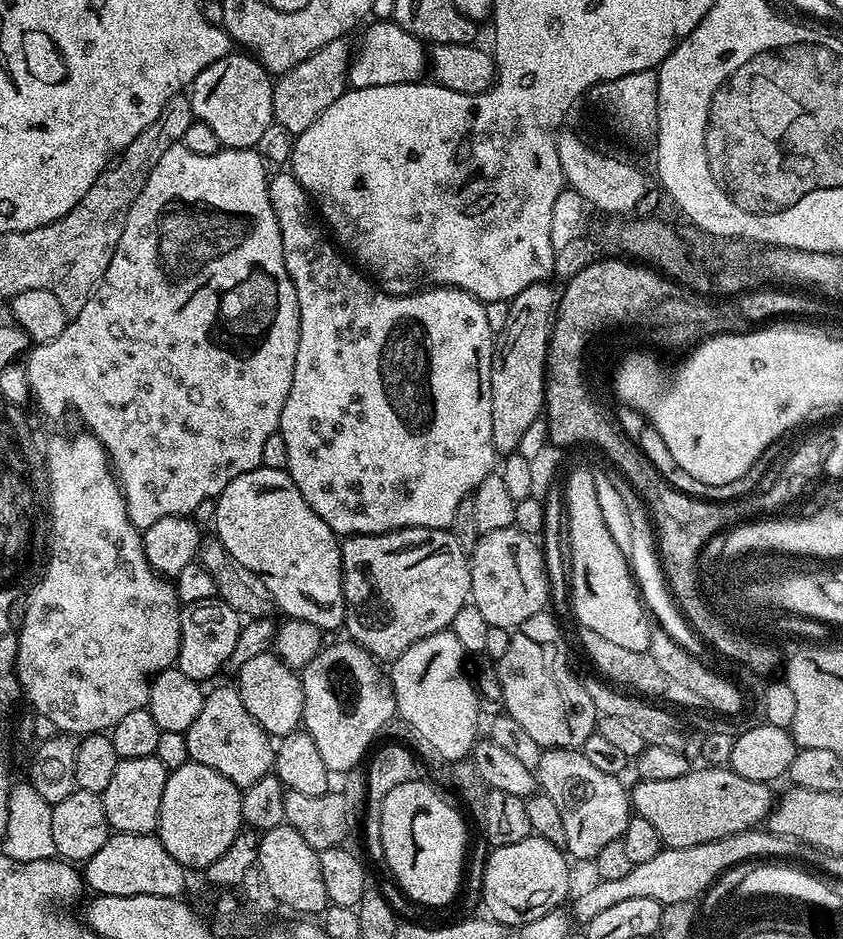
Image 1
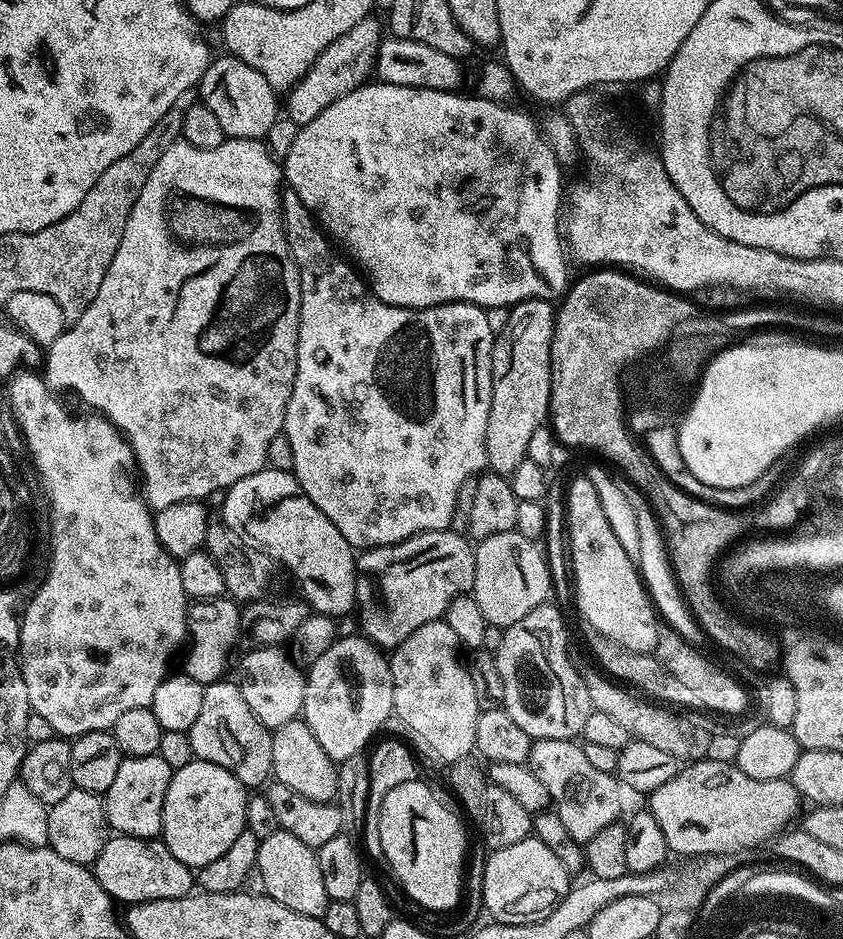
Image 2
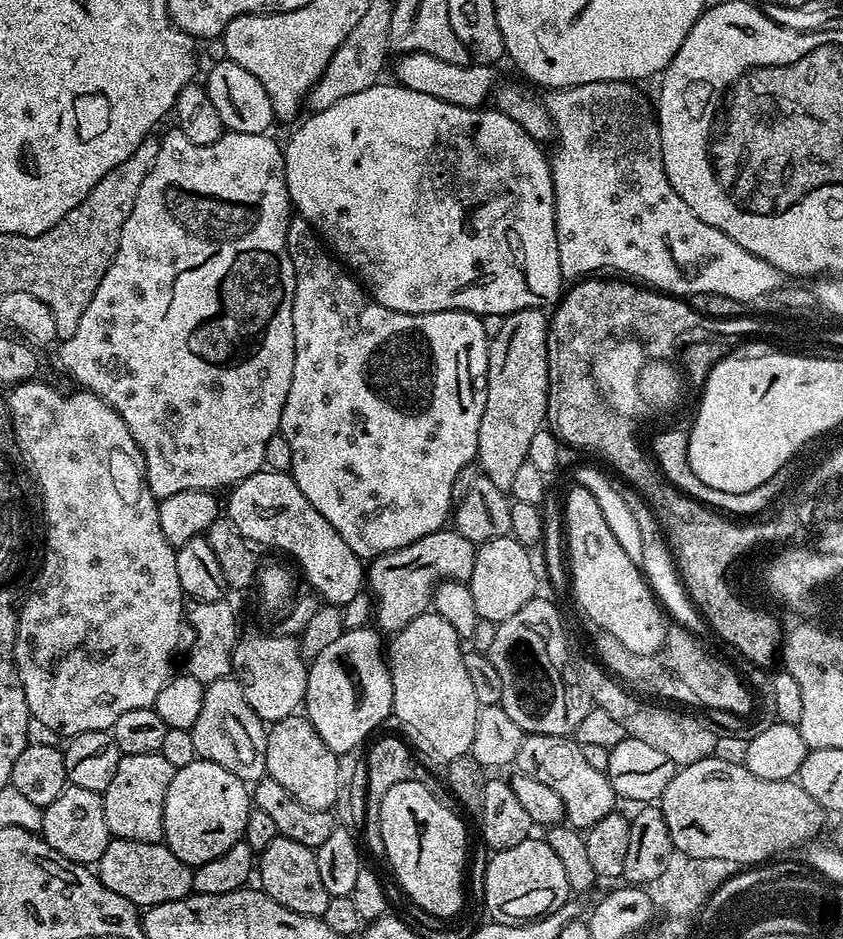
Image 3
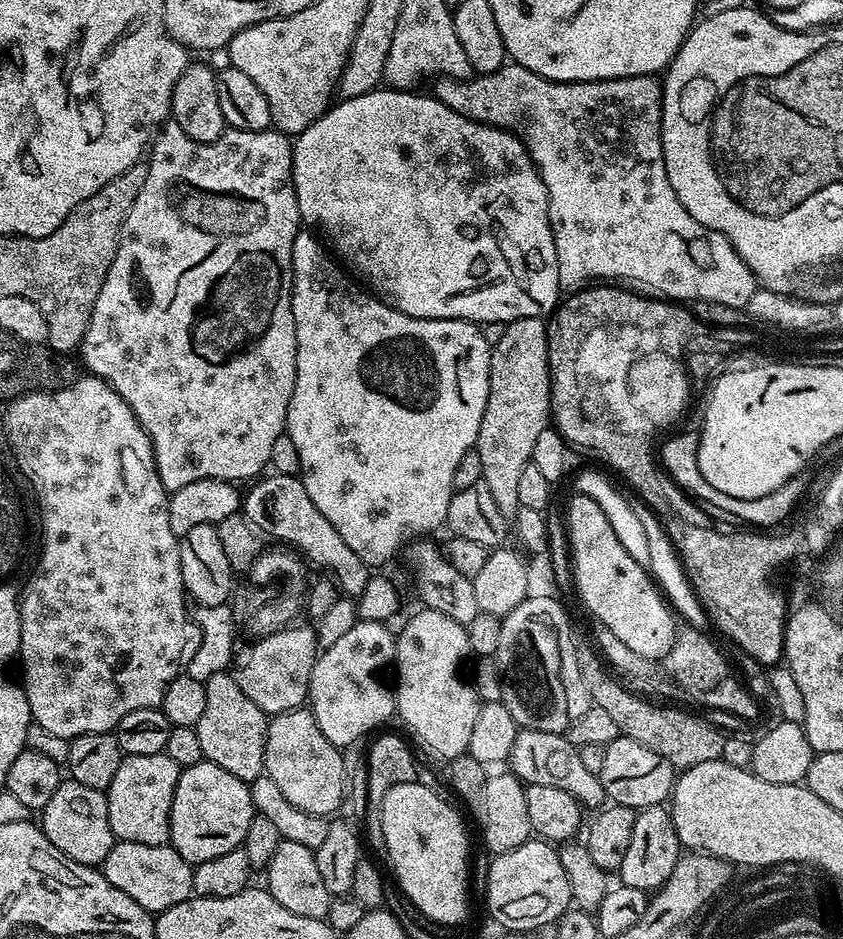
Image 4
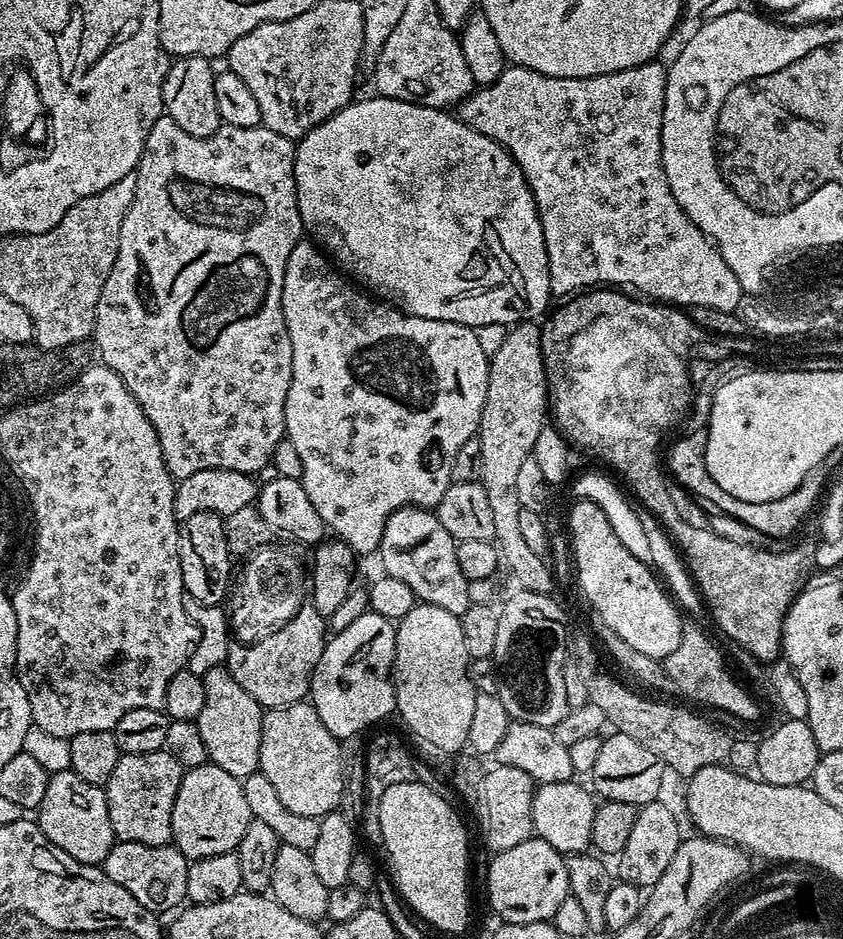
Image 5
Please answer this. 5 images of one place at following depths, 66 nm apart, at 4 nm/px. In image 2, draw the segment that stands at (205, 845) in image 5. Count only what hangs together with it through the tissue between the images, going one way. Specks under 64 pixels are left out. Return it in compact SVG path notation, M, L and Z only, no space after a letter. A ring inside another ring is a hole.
M193 760L186 766L175 769L166 790L164 803L165 846L188 868L198 870L214 858L220 857L228 847L246 830L246 806L249 789L244 787L230 770L214 766L214 762Z

